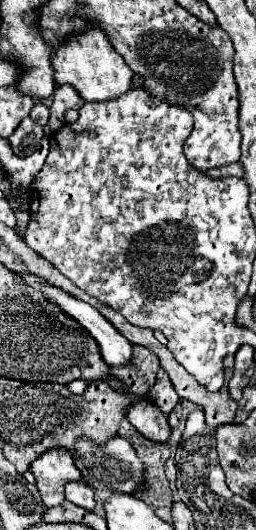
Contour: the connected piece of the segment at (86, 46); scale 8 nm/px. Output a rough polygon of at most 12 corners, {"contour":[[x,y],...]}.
{"contour":[[101,29],[71,37],[51,59],[57,85],[111,101],[135,73]]}

